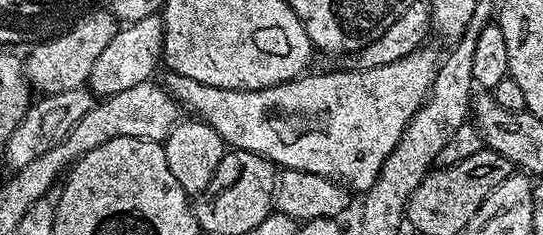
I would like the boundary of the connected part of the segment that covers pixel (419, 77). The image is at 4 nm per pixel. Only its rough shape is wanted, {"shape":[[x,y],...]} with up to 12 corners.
{"shape":[[438,66],[379,69],[254,91],[159,82],[232,150],[375,185]]}

